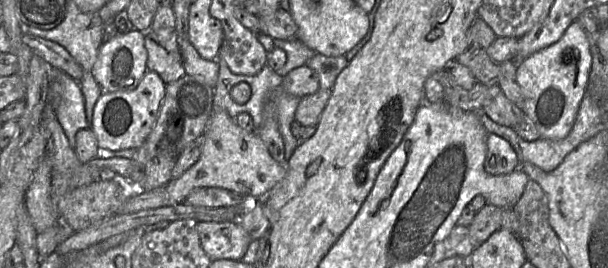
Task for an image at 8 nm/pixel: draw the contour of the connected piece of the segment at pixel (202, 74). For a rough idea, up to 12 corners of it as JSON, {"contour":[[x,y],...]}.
{"contour":[[178,37],[185,73],[213,88],[218,62],[202,58],[187,37]]}

